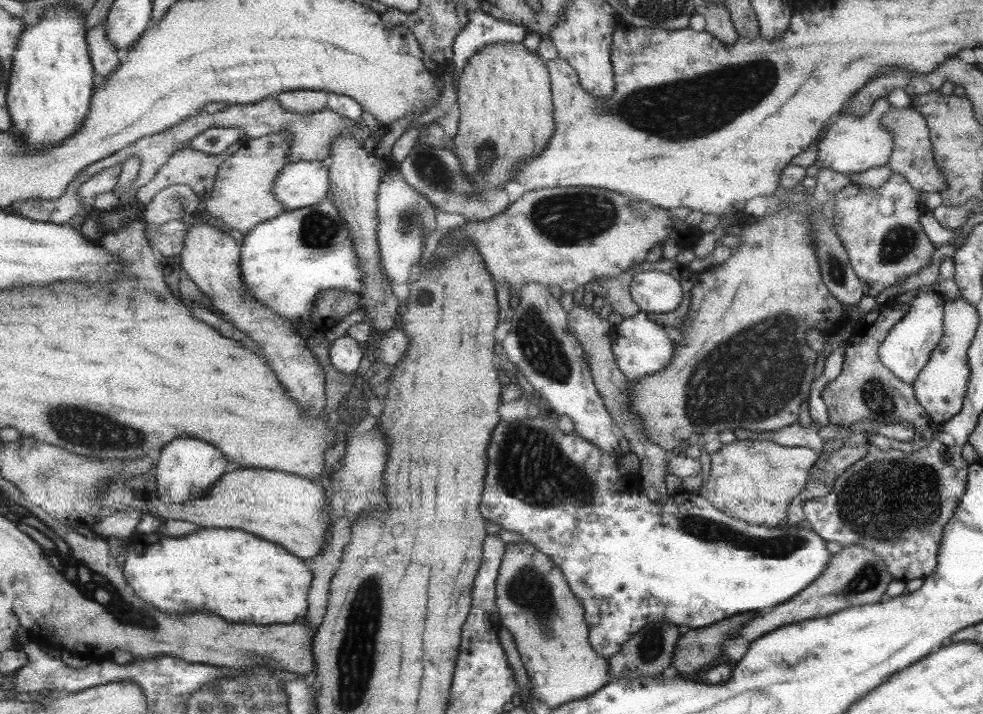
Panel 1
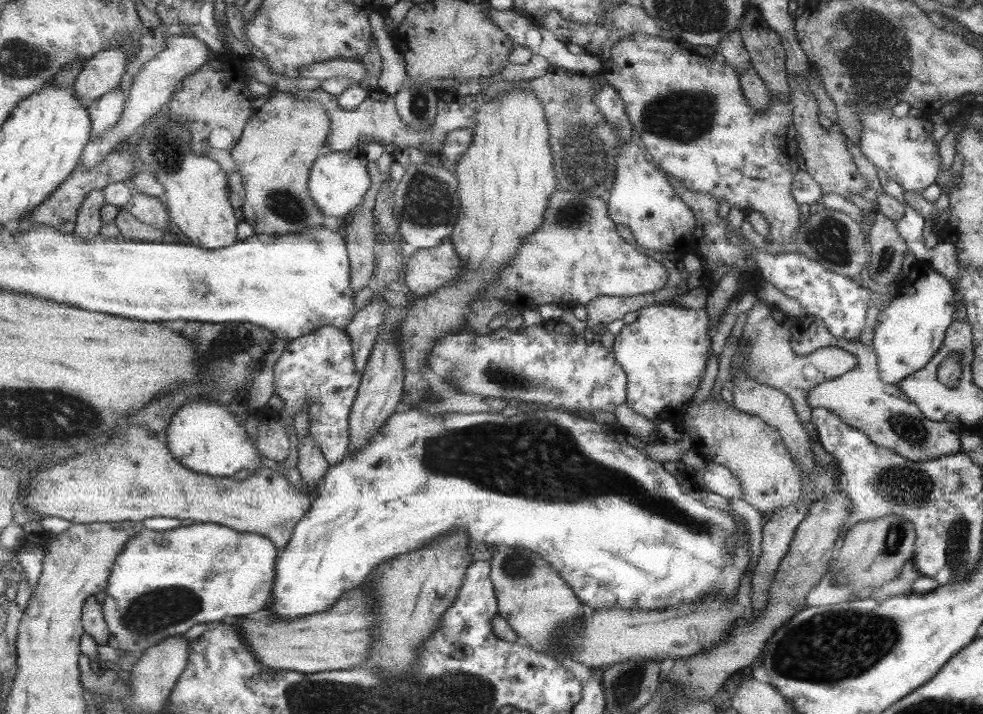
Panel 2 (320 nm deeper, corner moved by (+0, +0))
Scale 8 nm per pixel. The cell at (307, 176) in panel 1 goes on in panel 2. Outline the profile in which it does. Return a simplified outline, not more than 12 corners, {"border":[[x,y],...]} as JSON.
{"border":[[361,149],[324,151],[311,196],[335,223],[371,188]]}

